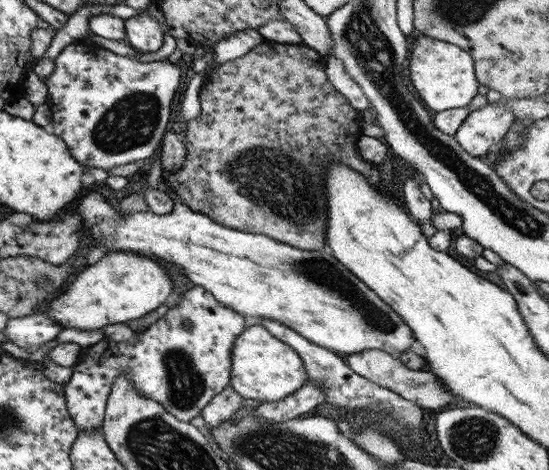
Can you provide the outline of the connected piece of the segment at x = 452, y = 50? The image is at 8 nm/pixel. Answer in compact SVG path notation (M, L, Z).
M420 34L407 60L411 86L415 88L420 102L436 113L465 107L477 94L479 83L474 75L474 62L466 51L457 46Z

